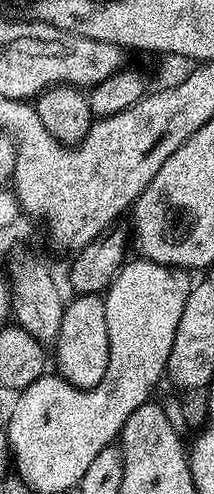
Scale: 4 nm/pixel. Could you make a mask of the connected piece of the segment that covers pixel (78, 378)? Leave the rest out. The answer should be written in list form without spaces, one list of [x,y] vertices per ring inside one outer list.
[[[77,295],[69,299],[62,314],[62,330],[54,342],[56,364],[59,375],[76,388],[97,387],[106,373],[107,358],[110,354],[110,341],[106,328],[105,297]]]

